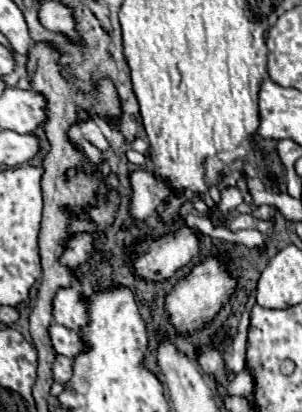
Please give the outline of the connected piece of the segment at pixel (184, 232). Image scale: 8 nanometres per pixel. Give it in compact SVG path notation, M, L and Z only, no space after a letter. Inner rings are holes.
M182 228L178 234L160 238L160 240L144 240L142 244L138 244L136 252L134 252L134 270L140 278L144 280L166 280L170 278L178 268L186 266L190 262L192 256L196 256L198 252L198 236L194 234L192 228Z

